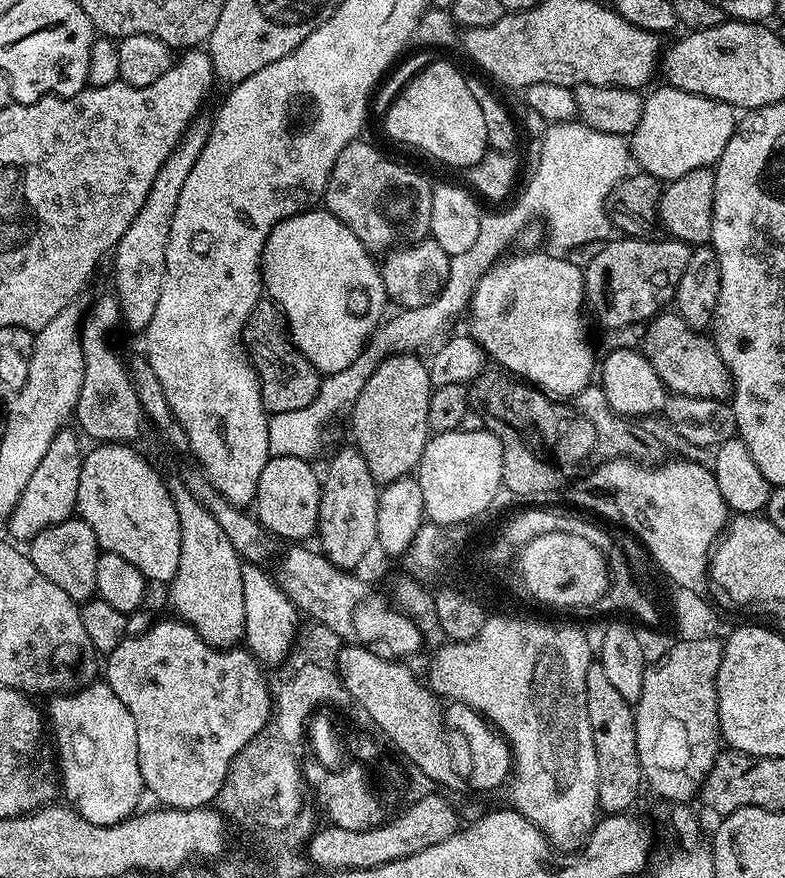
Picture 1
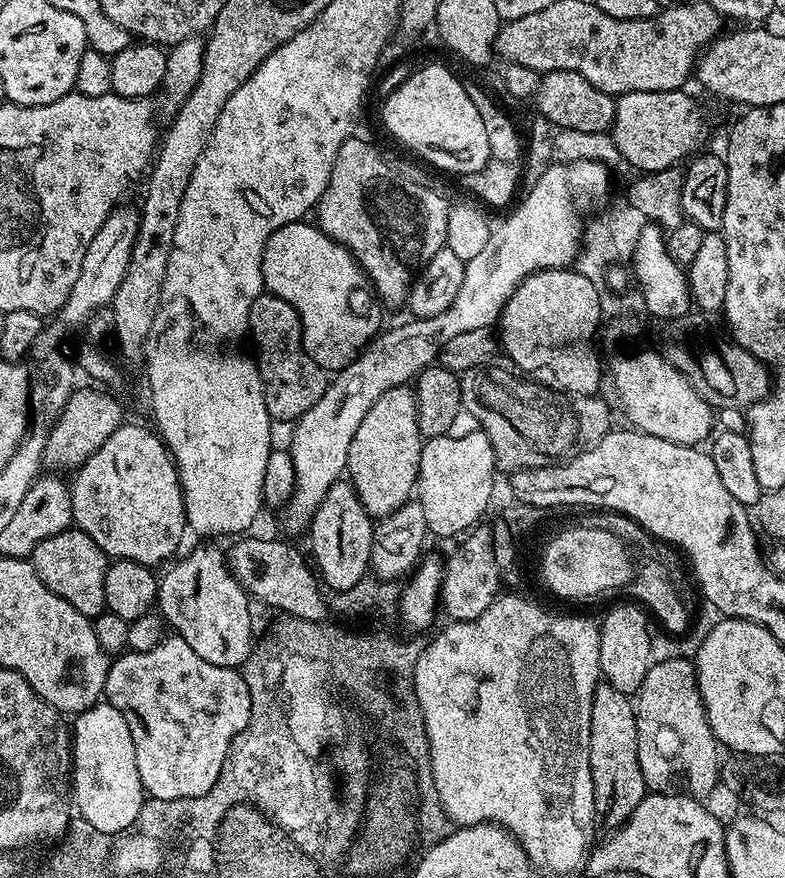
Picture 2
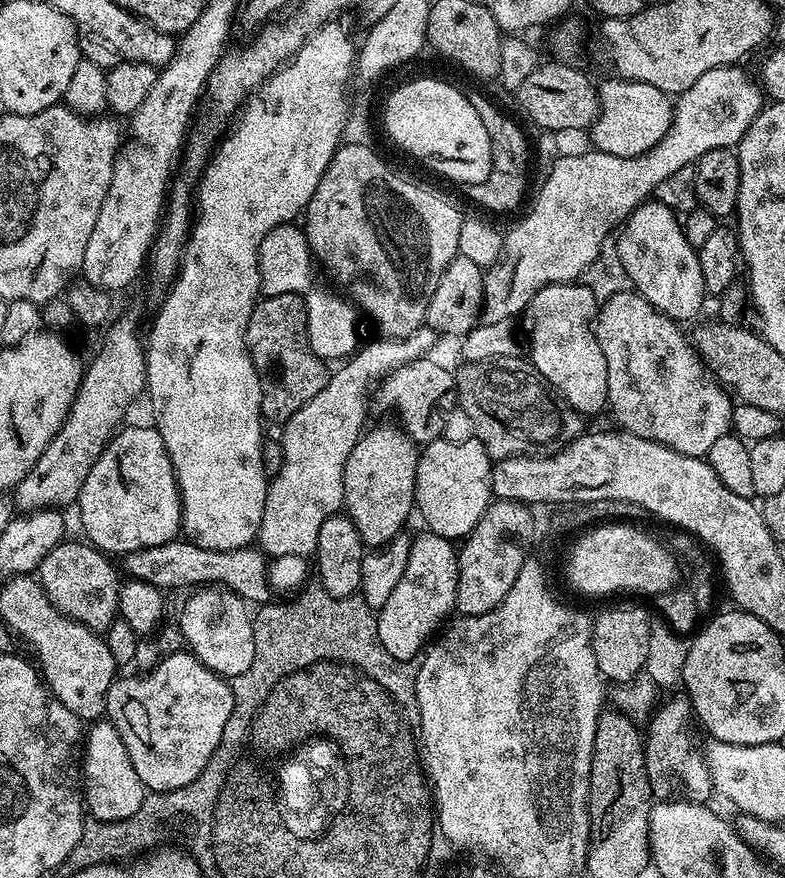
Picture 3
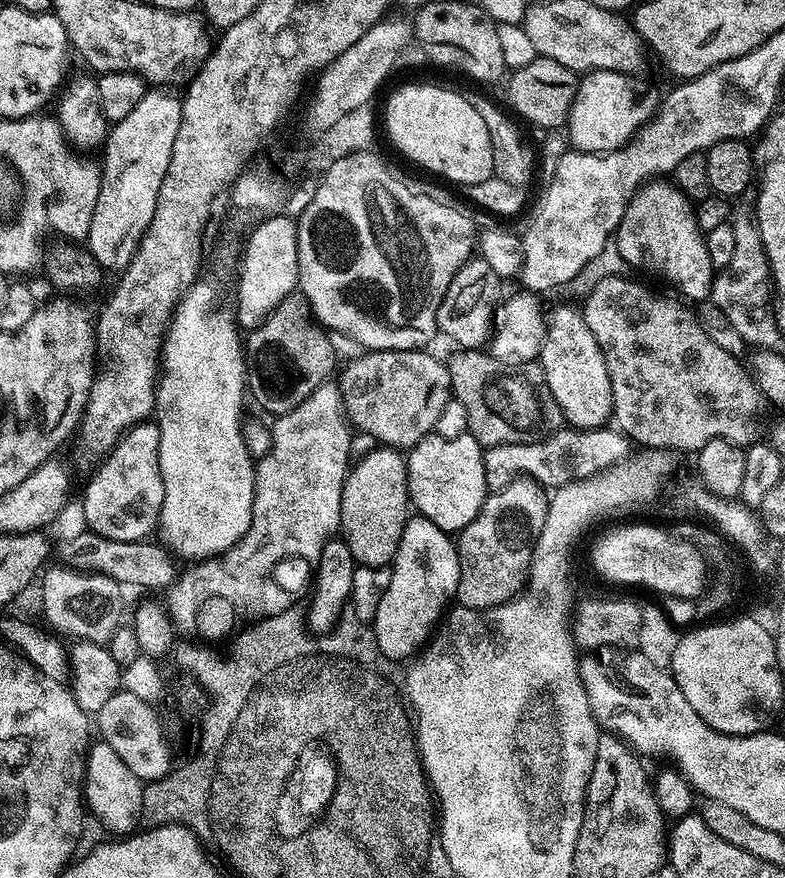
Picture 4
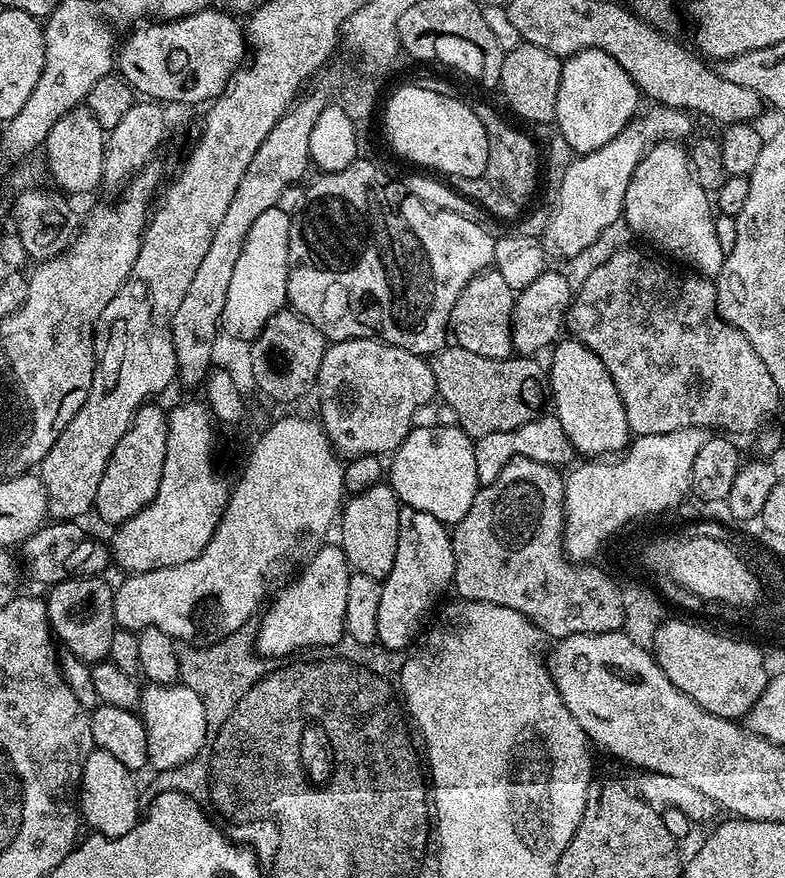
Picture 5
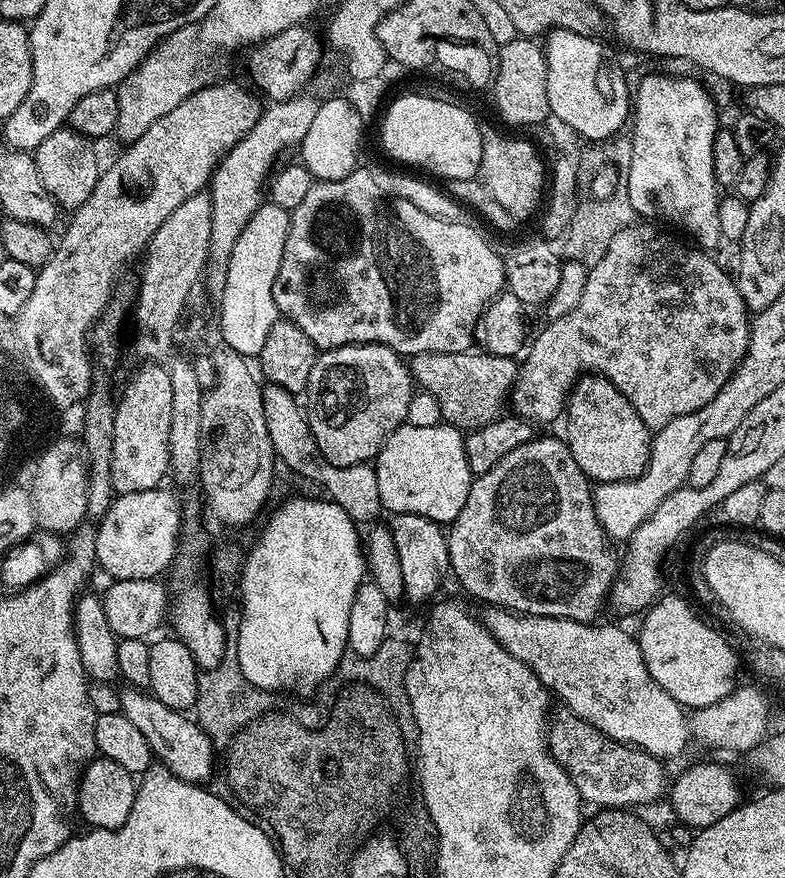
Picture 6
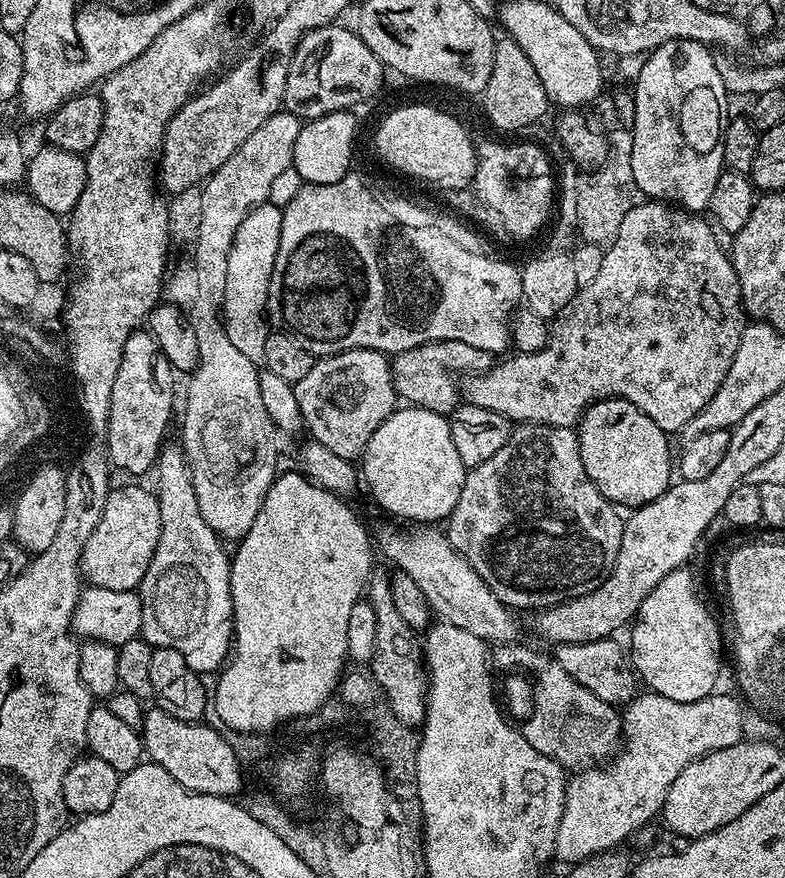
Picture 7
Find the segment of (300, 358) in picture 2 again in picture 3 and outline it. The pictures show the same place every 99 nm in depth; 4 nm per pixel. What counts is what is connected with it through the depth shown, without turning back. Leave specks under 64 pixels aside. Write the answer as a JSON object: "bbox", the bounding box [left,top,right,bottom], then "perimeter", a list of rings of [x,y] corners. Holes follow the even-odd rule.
{"bbox":[244,292,327,426],"perimeter":[[[298,292],[264,296],[248,316],[244,342],[260,383],[260,415],[283,426],[326,386],[327,368],[308,349],[308,304]]]}

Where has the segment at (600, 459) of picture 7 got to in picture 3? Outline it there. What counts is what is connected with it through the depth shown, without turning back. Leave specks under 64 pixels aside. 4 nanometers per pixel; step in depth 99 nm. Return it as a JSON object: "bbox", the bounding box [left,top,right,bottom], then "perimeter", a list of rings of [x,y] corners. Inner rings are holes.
{"bbox":[526,282,608,418],"perimeter":[[[581,282],[547,284],[534,294],[526,309],[528,324],[532,327],[535,375],[553,389],[556,387],[568,403],[565,405],[584,418],[605,411],[608,402],[608,359],[602,354],[594,331],[597,311],[598,301]]]}

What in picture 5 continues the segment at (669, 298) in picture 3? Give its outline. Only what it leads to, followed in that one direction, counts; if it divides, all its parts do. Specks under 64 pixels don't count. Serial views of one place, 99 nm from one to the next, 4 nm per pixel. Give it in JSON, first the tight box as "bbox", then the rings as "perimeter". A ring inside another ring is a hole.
{"bbox":[622,140,726,278],"perimeter":[[[662,140],[641,158],[630,186],[626,186],[622,218],[635,235],[637,232],[674,259],[685,260],[692,267],[689,269],[699,275],[715,278],[722,270],[726,253],[718,246],[714,204],[692,173],[689,149],[680,144],[683,143]]]}

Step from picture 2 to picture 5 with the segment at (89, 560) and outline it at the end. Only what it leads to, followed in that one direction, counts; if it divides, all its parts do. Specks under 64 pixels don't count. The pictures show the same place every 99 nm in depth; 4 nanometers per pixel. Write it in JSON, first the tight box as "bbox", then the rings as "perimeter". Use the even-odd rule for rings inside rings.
{"bbox":[46,576,117,666],"perimeter":[[[77,576],[75,580],[63,580],[60,584],[51,585],[47,589],[46,603],[48,605],[48,620],[52,623],[55,639],[67,651],[74,653],[78,659],[91,666],[108,660],[110,638],[114,638],[117,622],[114,618],[113,585],[107,584],[100,576]]]}

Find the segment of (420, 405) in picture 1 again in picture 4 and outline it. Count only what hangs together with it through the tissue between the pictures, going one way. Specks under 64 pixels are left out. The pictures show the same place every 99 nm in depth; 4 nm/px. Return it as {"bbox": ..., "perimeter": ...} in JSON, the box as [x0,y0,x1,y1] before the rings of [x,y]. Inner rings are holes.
{"bbox":[340,446,410,568],"perimeter":[[[376,446],[348,469],[342,486],[340,532],[357,565],[386,568],[399,550],[403,528],[410,517],[408,498],[408,461],[403,451]]]}

